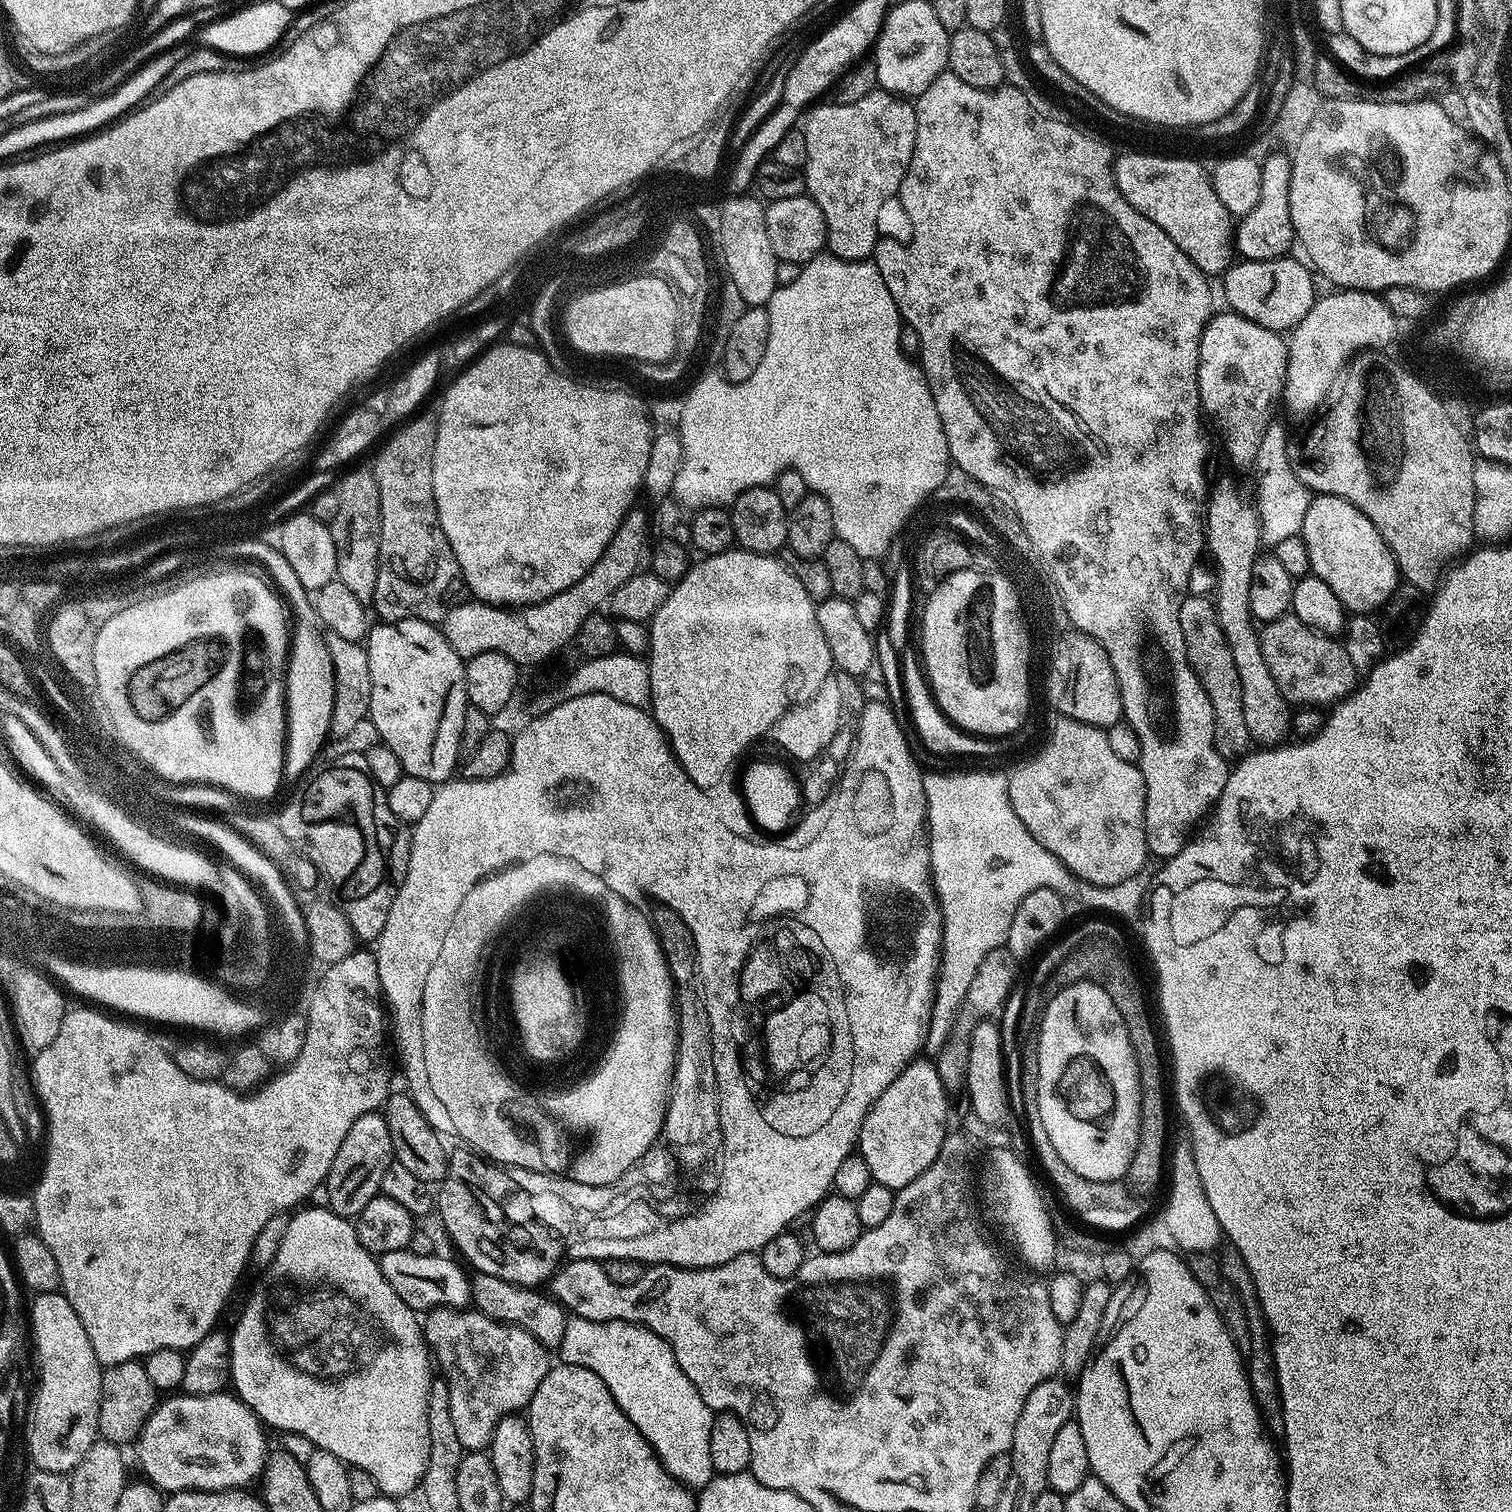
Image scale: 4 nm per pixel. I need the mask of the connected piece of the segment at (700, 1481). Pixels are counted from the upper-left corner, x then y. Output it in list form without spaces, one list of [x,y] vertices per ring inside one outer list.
[[[580,1316],[565,1319],[565,1330],[558,1349],[559,1359],[565,1364],[582,1366],[586,1370],[594,1370],[602,1382],[606,1382],[606,1390],[618,1402],[618,1406],[638,1426],[638,1430],[652,1443],[666,1471],[681,1484],[692,1490],[699,1490],[712,1481],[714,1471],[710,1462],[710,1428],[713,1411],[706,1402],[702,1402],[702,1394],[694,1390],[694,1382],[682,1374],[682,1366],[678,1366],[678,1358],[674,1358],[674,1350],[661,1336],[654,1334],[649,1328],[640,1324],[627,1324],[624,1320],[610,1322],[594,1322],[584,1320]]]

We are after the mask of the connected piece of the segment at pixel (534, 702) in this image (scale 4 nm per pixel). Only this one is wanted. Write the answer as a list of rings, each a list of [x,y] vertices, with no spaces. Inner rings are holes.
[[[617,650],[611,652],[609,656],[593,660],[584,658],[579,662],[581,664],[557,688],[548,688],[545,692],[529,698],[527,713],[529,717],[546,714],[550,710],[554,710],[554,706],[558,706],[570,698],[582,698],[582,694],[610,694],[610,698],[618,698],[618,702],[635,708],[647,709],[651,705],[650,670],[644,656],[631,656],[626,651]]]

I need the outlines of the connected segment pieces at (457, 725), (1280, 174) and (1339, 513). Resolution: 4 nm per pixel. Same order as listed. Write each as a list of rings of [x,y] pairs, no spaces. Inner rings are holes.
[[[393,620],[380,622],[369,631],[366,647],[370,658],[370,719],[378,730],[381,741],[402,762],[405,773],[422,778],[434,786],[453,779],[460,760],[462,722],[469,708],[464,677],[465,661],[450,646],[443,631],[425,620]]]
[[[1287,155],[1272,156],[1263,161],[1261,197],[1258,204],[1242,217],[1234,232],[1234,248],[1246,260],[1278,260],[1294,248],[1294,233],[1290,218],[1290,174],[1292,162]]]
[[[1313,495],[1309,502],[1309,510],[1306,511],[1302,535],[1306,542],[1306,550],[1310,550],[1310,562],[1312,563],[1311,575],[1322,578],[1334,594],[1343,602],[1345,609],[1352,614],[1372,614],[1383,609],[1398,587],[1398,573],[1396,559],[1391,550],[1386,546],[1382,534],[1374,530],[1374,522],[1362,514],[1350,502],[1346,502],[1337,496]]]

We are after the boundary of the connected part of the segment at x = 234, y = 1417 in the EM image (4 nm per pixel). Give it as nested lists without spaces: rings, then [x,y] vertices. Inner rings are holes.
[[[230,1392],[176,1395],[167,1397],[166,1402],[161,1401],[157,1405],[138,1437],[136,1447],[138,1446],[140,1464],[148,1474],[147,1481],[170,1494],[200,1491],[200,1484],[208,1484],[208,1480],[216,1480],[216,1492],[232,1488],[241,1489],[247,1487],[251,1481],[253,1483],[263,1473],[268,1453],[265,1429],[260,1418],[244,1404],[243,1400]],[[200,1428],[208,1432],[208,1444],[204,1444],[204,1460],[192,1460],[192,1452],[200,1456],[200,1448],[192,1448],[192,1432],[196,1432],[196,1440],[200,1440]],[[236,1448],[240,1448],[240,1464],[236,1464]]]

